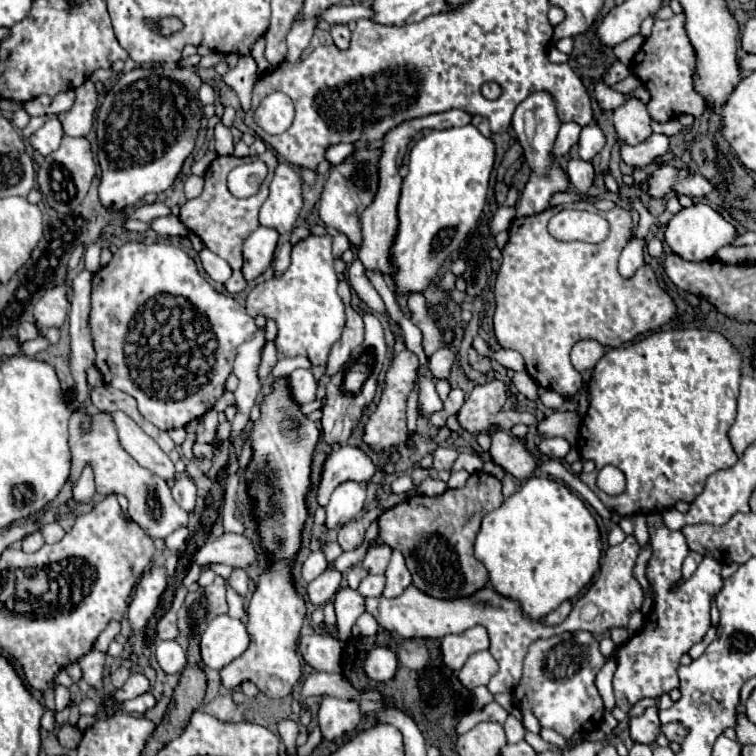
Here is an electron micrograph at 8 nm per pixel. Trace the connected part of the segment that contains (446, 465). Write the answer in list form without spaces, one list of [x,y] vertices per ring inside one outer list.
[[[437,447],[437,451],[433,453],[433,467],[435,469],[451,469],[451,465],[455,463],[457,459],[457,449],[455,447]]]

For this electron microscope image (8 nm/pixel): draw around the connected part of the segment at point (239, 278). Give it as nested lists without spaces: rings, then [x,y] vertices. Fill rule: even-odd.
[[[235,271],[233,277],[225,283],[225,289],[227,289],[229,293],[239,293],[239,291],[245,289],[245,285],[247,285],[247,281],[245,281],[243,273],[241,273],[241,271]]]

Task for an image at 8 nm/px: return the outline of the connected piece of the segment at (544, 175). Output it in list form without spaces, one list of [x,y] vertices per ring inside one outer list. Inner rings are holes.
[[[539,91],[539,93],[531,93],[515,111],[513,115],[513,129],[517,131],[517,137],[519,137],[519,143],[525,151],[525,157],[527,157],[527,165],[531,167],[531,177],[529,177],[529,183],[525,185],[521,197],[517,199],[517,217],[529,217],[529,215],[535,215],[535,213],[541,213],[545,209],[549,209],[549,199],[553,193],[557,191],[565,191],[567,189],[567,175],[555,165],[555,159],[551,157],[551,147],[555,143],[555,137],[557,137],[557,131],[561,127],[561,121],[557,117],[557,107],[555,107],[555,99],[549,91]],[[525,115],[533,115],[535,119],[535,131],[531,133],[531,139],[529,135],[525,133]]]

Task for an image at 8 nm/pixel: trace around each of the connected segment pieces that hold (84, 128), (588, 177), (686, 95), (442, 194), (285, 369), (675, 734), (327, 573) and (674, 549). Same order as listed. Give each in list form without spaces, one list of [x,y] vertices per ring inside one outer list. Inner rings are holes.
[[[85,81],[81,87],[75,89],[73,107],[69,111],[63,111],[63,113],[55,115],[55,117],[61,121],[63,131],[67,135],[81,137],[81,135],[87,135],[93,127],[95,107],[97,107],[95,85],[93,85],[93,81]]]
[[[569,159],[567,163],[567,175],[571,185],[579,191],[579,193],[587,193],[593,185],[593,165],[589,161],[583,159]]]
[[[673,15],[667,21],[655,21],[653,33],[645,39],[643,47],[631,61],[631,71],[643,81],[651,93],[647,109],[655,121],[669,121],[681,113],[701,117],[707,109],[707,99],[695,91],[695,49],[685,31],[685,15]]]
[[[475,125],[429,131],[419,141],[415,141],[407,161],[409,173],[403,179],[401,187],[399,231],[391,249],[393,263],[399,269],[395,285],[403,295],[423,291],[437,277],[441,263],[459,247],[459,243],[467,237],[467,233],[477,225],[483,207],[487,203],[487,189],[493,163],[495,163],[495,143],[489,137],[483,137]]]
[[[297,355],[297,357],[279,357],[279,361],[277,361],[277,365],[275,365],[275,371],[273,371],[267,379],[263,379],[263,389],[261,389],[261,391],[265,391],[265,387],[269,387],[269,383],[271,383],[277,375],[291,373],[291,371],[295,371],[295,369],[299,369],[299,367],[311,367],[311,361],[309,361],[307,357],[303,357],[303,355]]]
[[[667,723],[667,725],[661,725],[659,733],[665,735],[669,741],[677,741],[677,743],[681,743],[681,739],[685,737],[685,729],[681,727],[681,723]]]
[[[329,565],[317,579],[313,579],[309,583],[307,593],[309,593],[311,603],[313,605],[325,605],[327,601],[333,599],[333,595],[339,589],[339,585],[341,585],[341,573],[335,567]]]
[[[647,515],[647,523],[649,523],[649,533],[651,533],[651,547],[653,547],[653,555],[647,563],[647,579],[649,579],[649,585],[653,587],[653,611],[649,613],[647,617],[647,623],[643,627],[643,631],[635,633],[629,637],[629,641],[625,641],[623,645],[615,647],[613,651],[613,659],[617,663],[617,669],[615,669],[615,675],[613,675],[613,691],[615,691],[615,703],[621,711],[629,713],[631,707],[645,699],[645,697],[661,697],[663,693],[669,693],[671,689],[679,687],[679,679],[677,679],[677,667],[679,667],[679,659],[683,653],[687,653],[691,649],[691,645],[699,643],[709,625],[711,625],[711,619],[709,619],[709,601],[711,601],[711,595],[715,595],[715,591],[721,589],[723,585],[723,579],[721,579],[721,563],[713,557],[705,557],[701,561],[701,565],[697,567],[697,571],[689,577],[689,579],[683,579],[681,575],[681,565],[689,553],[687,549],[687,539],[681,531],[671,531],[663,525],[661,521],[661,515]]]

